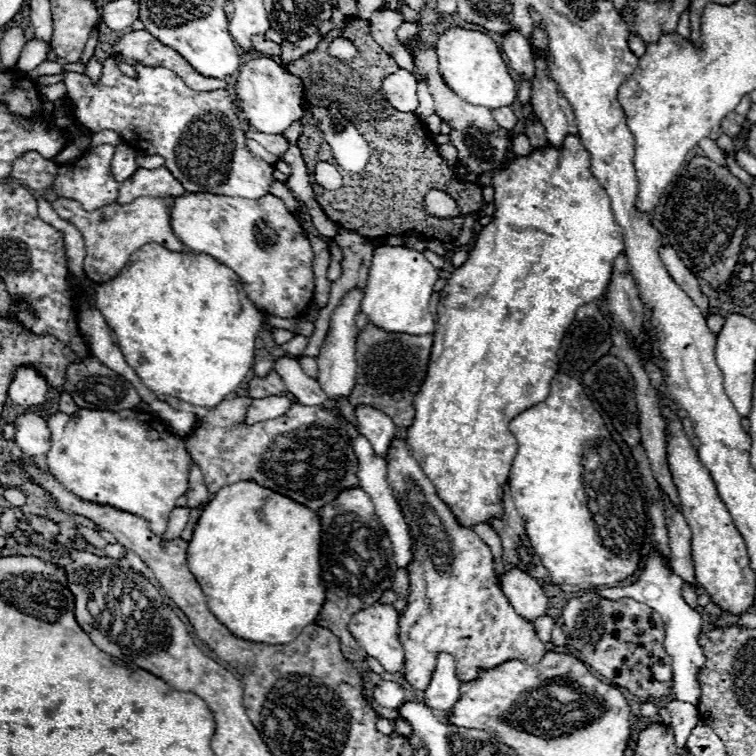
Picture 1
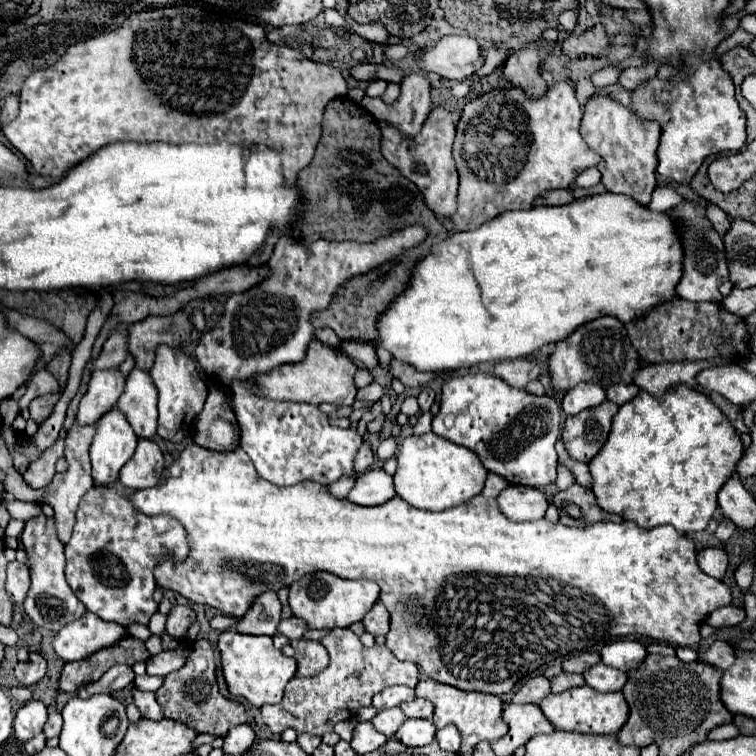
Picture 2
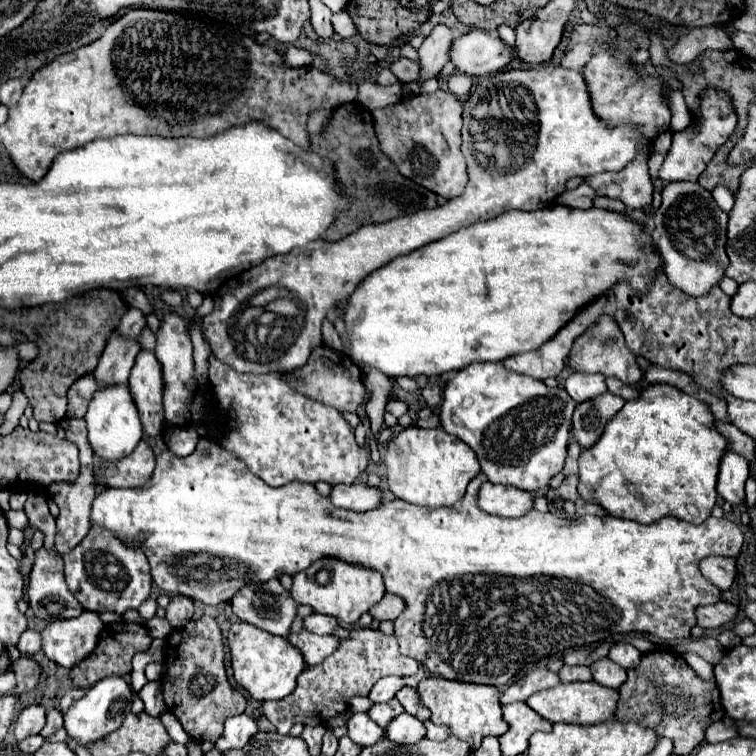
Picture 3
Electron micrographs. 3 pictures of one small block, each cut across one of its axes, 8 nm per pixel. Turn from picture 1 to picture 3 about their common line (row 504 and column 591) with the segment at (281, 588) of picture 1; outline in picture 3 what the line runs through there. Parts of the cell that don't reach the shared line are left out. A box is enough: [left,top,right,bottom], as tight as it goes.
[342,206,664,378]

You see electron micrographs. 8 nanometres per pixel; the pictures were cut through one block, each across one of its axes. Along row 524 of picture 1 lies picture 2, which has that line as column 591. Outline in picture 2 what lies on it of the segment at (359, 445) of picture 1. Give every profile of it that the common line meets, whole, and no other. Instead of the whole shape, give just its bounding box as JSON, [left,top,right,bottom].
[562,382,606,416]

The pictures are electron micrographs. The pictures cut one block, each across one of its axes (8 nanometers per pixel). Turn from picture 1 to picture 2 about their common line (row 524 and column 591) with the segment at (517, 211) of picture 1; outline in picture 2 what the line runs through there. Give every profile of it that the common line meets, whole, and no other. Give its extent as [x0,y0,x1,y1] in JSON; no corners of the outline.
[590,386,744,534]

